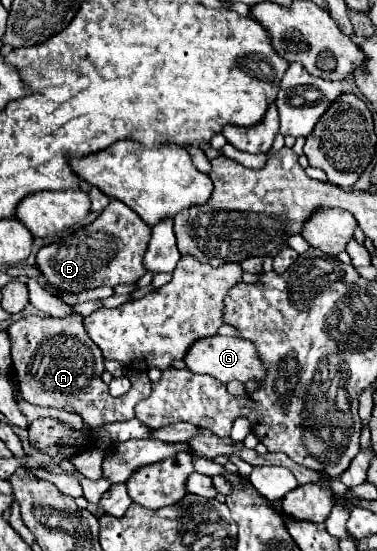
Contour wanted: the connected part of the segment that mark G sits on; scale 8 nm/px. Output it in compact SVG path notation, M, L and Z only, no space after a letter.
M207 336L203 340L197 340L195 344L191 344L191 350L187 350L187 356L183 358L183 362L193 374L209 374L221 380L223 384L231 380L239 380L239 382L263 380L265 376L265 368L257 356L255 346L235 336Z

